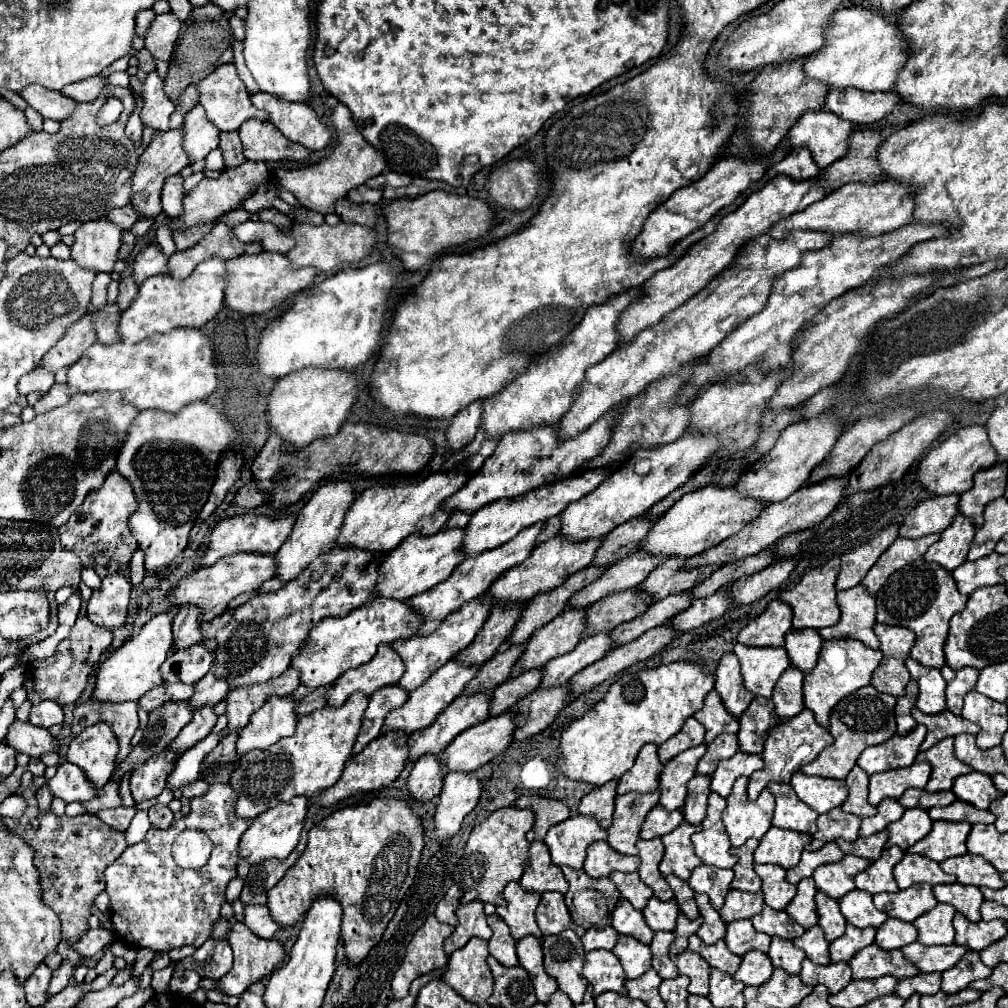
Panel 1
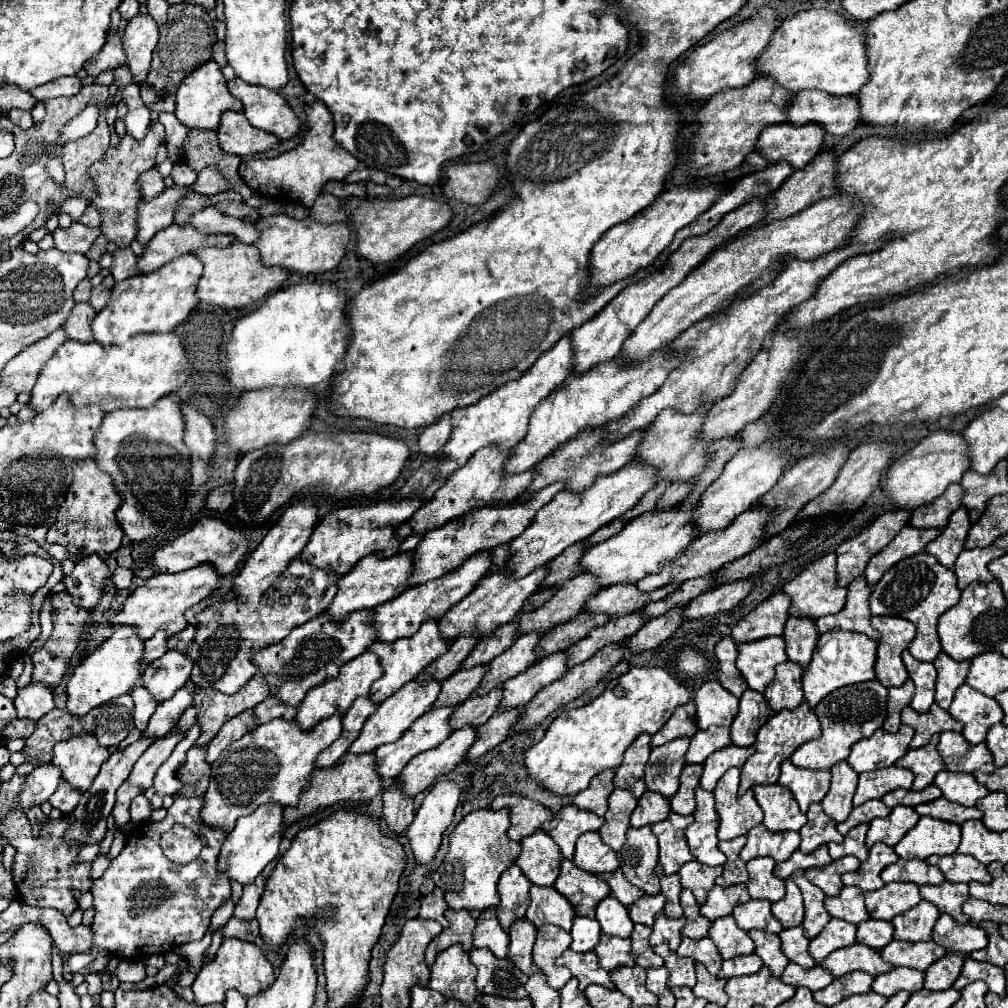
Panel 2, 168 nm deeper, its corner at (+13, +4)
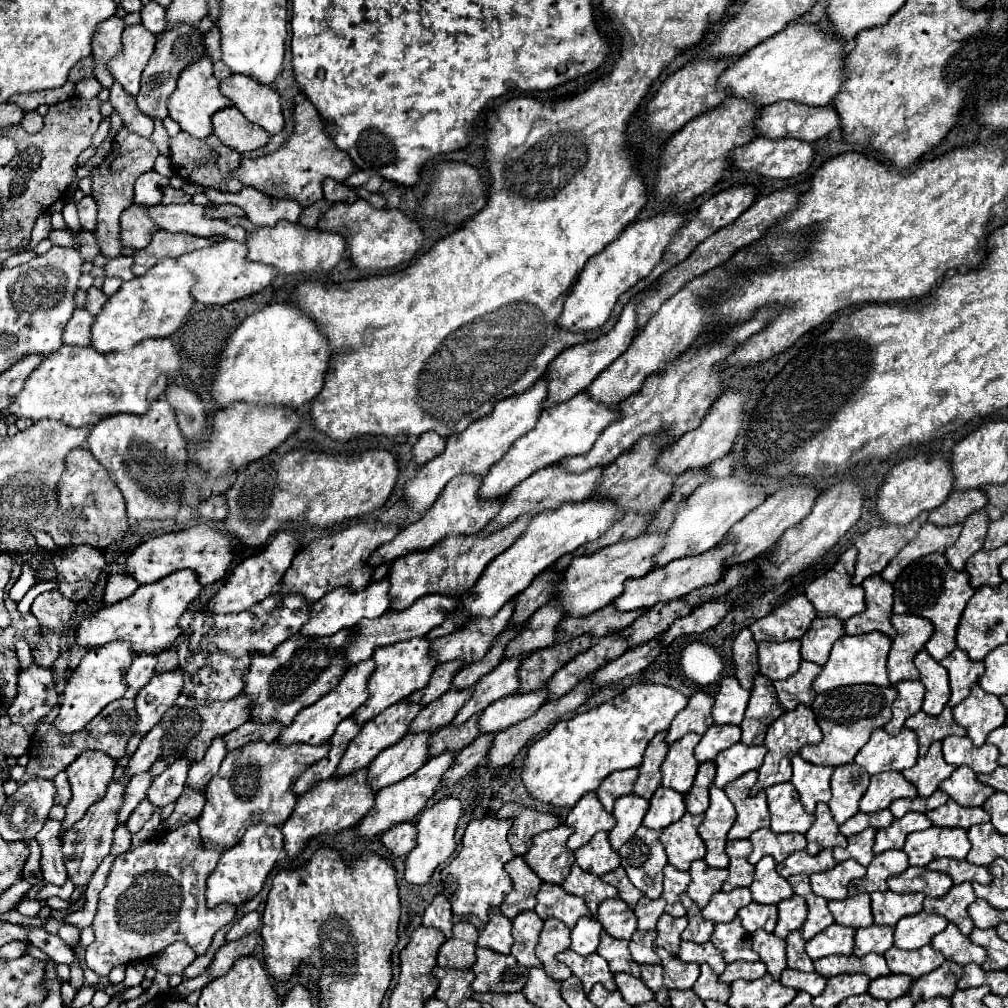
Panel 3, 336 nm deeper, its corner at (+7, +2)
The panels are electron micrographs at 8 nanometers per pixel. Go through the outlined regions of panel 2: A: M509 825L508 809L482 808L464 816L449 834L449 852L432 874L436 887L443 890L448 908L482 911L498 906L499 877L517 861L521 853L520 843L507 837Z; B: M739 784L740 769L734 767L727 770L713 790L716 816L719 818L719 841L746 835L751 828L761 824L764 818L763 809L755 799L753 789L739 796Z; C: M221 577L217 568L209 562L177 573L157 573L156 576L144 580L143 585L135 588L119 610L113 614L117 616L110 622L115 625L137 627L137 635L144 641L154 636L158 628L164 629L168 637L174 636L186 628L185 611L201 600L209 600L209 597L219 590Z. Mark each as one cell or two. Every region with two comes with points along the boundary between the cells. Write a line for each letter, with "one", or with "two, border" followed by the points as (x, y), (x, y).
A: one
B: one
C: one

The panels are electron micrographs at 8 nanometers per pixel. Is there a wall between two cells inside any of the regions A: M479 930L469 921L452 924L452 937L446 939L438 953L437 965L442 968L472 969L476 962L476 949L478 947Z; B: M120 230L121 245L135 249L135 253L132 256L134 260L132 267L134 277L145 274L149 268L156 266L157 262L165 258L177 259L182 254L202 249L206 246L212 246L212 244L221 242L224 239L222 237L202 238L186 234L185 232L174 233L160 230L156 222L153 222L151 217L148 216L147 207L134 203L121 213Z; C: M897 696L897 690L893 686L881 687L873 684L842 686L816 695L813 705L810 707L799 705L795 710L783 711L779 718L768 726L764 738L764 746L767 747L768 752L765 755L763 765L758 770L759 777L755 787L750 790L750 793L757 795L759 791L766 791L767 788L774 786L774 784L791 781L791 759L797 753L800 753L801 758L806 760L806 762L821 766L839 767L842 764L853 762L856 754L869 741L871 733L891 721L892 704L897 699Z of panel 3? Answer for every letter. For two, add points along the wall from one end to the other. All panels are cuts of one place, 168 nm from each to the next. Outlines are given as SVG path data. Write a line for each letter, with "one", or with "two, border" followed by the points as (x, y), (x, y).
A: one
B: two, border (159, 229), (144, 247), (135, 250)
C: two, border (811, 707), (822, 737), (817, 743), (806, 744), (800, 752)

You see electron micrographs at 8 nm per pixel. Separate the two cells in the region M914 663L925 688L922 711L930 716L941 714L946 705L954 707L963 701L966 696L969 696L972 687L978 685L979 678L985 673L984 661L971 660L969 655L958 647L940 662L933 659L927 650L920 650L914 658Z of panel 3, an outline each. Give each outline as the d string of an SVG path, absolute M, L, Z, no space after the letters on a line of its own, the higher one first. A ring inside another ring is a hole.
M958 647L940 660L941 665L949 673L950 700L948 705L954 707L969 696L972 687L985 673L984 661L973 661L965 651Z
M920 650L914 663L925 688L922 711L930 716L937 716L950 700L949 673L927 650Z

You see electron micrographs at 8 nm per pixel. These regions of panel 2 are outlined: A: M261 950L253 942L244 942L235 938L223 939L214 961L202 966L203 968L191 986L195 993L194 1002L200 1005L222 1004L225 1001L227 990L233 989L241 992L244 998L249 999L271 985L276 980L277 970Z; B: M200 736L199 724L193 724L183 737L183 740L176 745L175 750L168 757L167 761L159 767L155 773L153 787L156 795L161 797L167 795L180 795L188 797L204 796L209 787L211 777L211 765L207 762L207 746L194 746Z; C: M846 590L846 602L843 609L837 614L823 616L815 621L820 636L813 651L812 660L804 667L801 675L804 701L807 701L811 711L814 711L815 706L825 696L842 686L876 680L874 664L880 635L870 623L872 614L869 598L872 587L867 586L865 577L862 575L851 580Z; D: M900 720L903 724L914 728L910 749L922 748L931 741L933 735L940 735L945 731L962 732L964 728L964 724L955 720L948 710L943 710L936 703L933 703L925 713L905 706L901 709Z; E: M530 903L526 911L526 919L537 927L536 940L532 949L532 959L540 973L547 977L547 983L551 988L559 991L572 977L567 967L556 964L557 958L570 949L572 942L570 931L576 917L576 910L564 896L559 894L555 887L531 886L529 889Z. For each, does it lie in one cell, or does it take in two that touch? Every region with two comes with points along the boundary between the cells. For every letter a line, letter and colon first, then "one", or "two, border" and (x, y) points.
A: one
B: two, border (193, 746), (185, 753), (183, 765), (178, 772), (181, 781), (178, 794)
C: two, border (820, 634), (834, 629), (845, 629), (864, 633), (877, 641)
D: one
E: two, border (537, 929), (546, 923), (551, 923), (569, 933)

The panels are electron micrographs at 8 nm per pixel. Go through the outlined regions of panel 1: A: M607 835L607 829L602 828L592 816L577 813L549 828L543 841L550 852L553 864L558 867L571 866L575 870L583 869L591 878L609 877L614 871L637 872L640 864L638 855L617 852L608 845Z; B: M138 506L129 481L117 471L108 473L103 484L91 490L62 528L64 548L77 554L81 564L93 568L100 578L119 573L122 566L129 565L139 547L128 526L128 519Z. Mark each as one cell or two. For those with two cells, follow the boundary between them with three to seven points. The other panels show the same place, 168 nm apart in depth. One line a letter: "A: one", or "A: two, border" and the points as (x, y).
A: two, border (606, 841), (603, 839), (595, 840), (586, 849), (583, 868)
B: one

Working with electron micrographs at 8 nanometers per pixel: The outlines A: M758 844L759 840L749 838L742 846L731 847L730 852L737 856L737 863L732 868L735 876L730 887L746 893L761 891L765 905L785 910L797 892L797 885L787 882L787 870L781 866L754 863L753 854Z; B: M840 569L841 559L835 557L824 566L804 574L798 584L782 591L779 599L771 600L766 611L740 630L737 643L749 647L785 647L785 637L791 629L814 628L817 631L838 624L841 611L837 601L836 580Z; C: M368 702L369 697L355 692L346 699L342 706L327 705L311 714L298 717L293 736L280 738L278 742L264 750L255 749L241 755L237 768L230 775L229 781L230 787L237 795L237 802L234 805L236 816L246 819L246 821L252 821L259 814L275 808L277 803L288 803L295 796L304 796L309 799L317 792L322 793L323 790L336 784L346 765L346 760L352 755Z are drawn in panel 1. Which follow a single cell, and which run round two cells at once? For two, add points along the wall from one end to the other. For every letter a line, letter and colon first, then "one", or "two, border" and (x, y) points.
A: two, border (755, 864), (753, 870), (761, 880), (761, 890)
B: two, border (779, 599), (785, 601), (791, 608), (793, 628)
C: one

